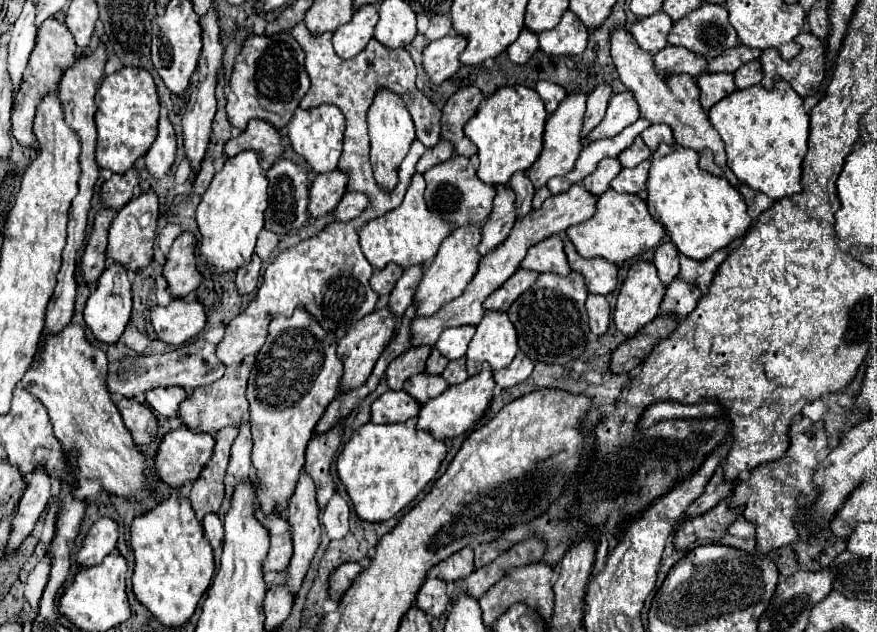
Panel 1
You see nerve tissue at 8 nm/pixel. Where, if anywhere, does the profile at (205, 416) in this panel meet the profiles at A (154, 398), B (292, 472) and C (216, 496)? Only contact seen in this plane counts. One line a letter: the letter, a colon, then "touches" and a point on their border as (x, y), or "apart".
A: touches (180, 405)
B: touches (246, 389)
C: touches (227, 425)

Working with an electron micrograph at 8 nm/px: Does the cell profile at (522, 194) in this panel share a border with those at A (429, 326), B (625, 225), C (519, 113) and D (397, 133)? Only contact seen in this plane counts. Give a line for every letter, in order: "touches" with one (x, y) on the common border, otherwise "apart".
A: touches (525, 214)
B: apart
C: touches (514, 173)
D: apart

